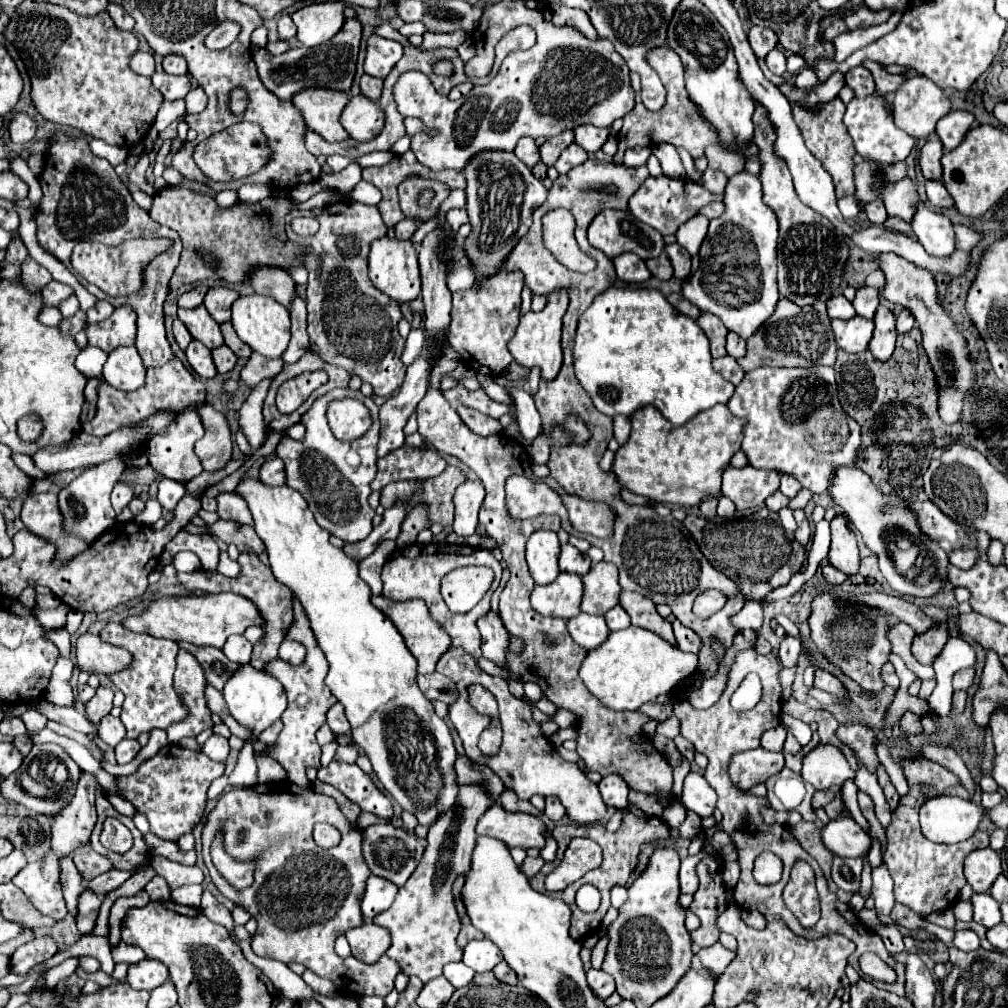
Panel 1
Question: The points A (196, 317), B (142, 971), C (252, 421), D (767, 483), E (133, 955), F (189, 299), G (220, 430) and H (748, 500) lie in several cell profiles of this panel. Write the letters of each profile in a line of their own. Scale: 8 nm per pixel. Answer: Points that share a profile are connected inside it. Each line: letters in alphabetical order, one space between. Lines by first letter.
A
B
C
D H
E
F
G

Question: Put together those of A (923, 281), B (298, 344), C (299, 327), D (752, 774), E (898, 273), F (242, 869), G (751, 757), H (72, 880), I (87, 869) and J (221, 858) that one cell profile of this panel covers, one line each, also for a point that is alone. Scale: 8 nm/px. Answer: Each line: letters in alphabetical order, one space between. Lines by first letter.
A E
B C
D G
F J
H
I

